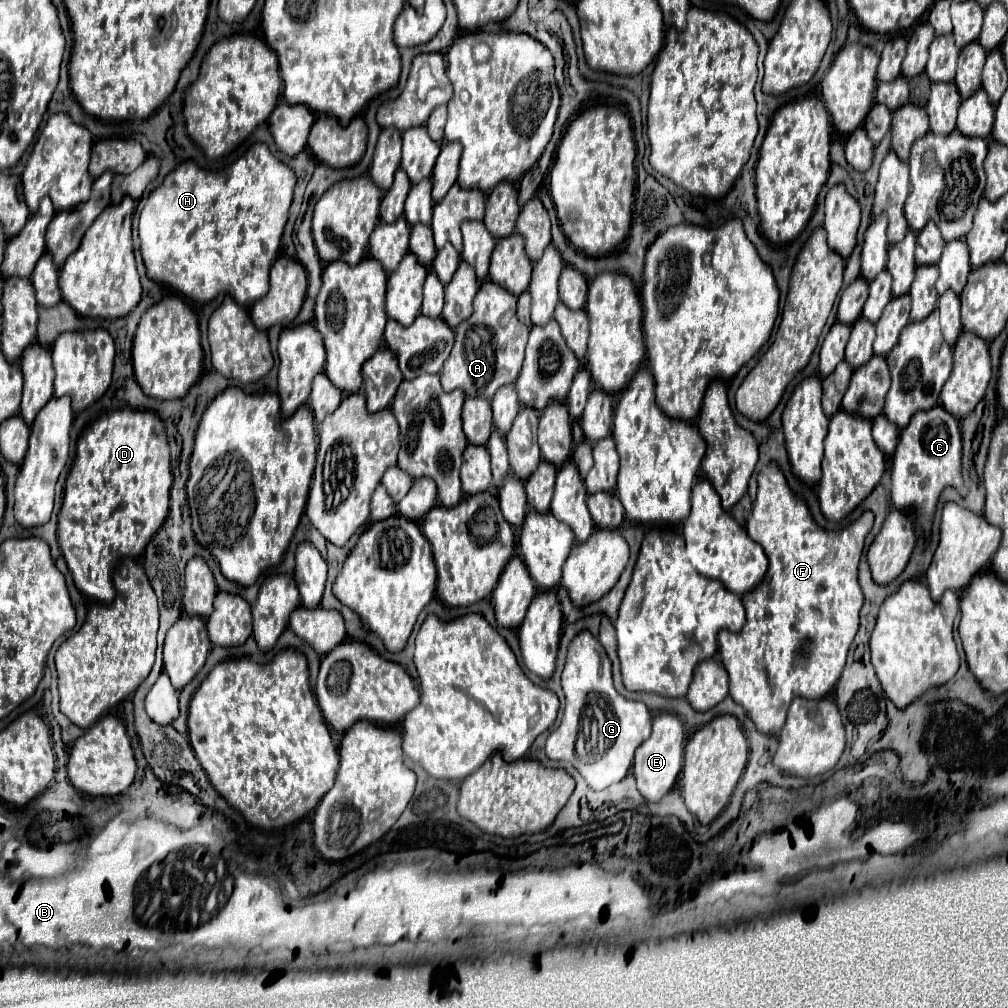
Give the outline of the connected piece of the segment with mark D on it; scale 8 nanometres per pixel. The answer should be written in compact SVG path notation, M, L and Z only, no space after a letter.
M121 408L121 410L113 410L105 416L101 416L97 422L93 422L85 432L83 436L79 438L77 442L77 458L75 458L75 464L67 476L67 482L65 482L65 496L63 496L63 506L61 506L61 512L59 512L59 528L57 528L57 538L59 538L59 548L63 552L63 558L67 562L67 568L71 570L73 574L73 582L75 586L103 602L103 604L111 604L111 600L115 600L115 586L111 584L111 576L117 568L117 562L121 558L137 558L145 552L145 546L151 542L151 538L155 536L155 532L159 530L159 526L165 522L167 514L169 514L169 490L171 490L171 484L173 484L173 472L171 472L171 462L169 462L169 444L167 444L167 434L165 434L165 424L161 422L161 418L155 414L155 412L149 412L149 410L135 410L135 408Z

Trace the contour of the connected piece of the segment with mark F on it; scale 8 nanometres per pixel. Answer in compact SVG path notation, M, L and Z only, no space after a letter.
M775 464L763 468L757 482L757 498L745 528L751 540L763 546L769 558L769 570L761 586L755 592L747 592L747 596L743 596L747 622L741 632L725 630L719 634L719 654L723 666L729 672L731 698L745 708L747 716L755 722L759 732L777 734L785 724L787 708L795 696L827 696L845 668L849 646L859 630L863 594L857 582L857 566L865 536L873 528L873 514L863 512L863 516L851 526L839 532L825 532L813 522L807 504L791 492L783 472Z

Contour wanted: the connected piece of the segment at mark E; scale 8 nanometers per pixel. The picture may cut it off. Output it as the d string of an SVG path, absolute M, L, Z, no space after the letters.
M667 712L657 714L653 718L651 738L639 746L633 760L633 774L637 778L637 788L649 802L659 802L667 792L671 792L683 768L683 754L685 754L685 732L681 720Z

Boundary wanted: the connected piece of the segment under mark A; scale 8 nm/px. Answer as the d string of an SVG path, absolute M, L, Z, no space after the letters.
M489 280L481 284L473 300L475 310L465 322L457 326L455 346L441 370L441 384L447 392L461 388L467 396L491 400L501 386L513 384L517 380L525 356L529 328L517 320L515 302L517 298L499 284Z

